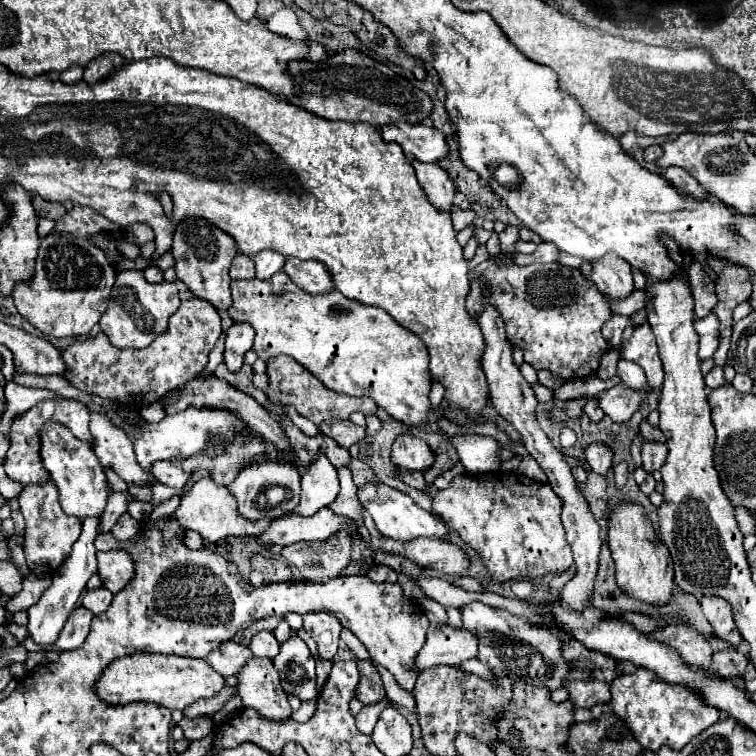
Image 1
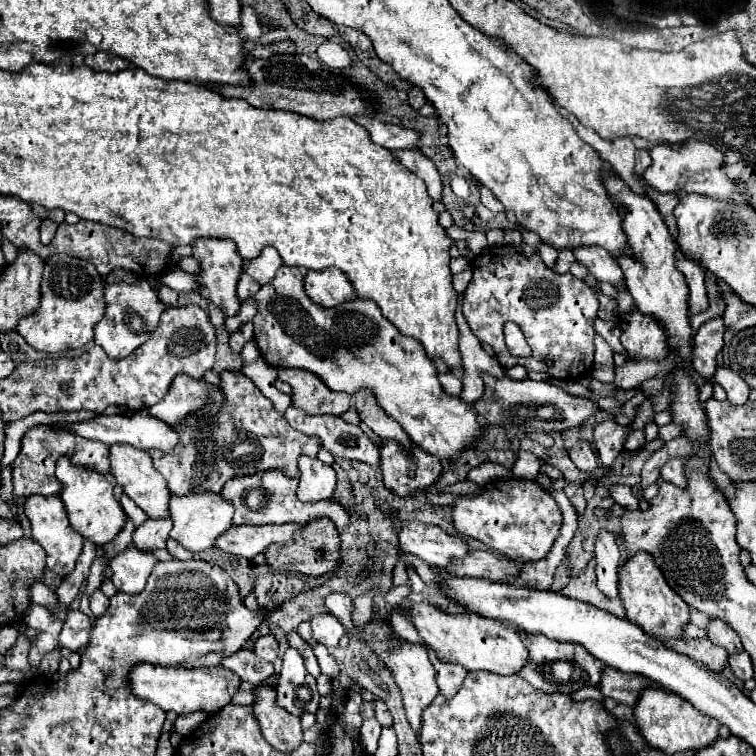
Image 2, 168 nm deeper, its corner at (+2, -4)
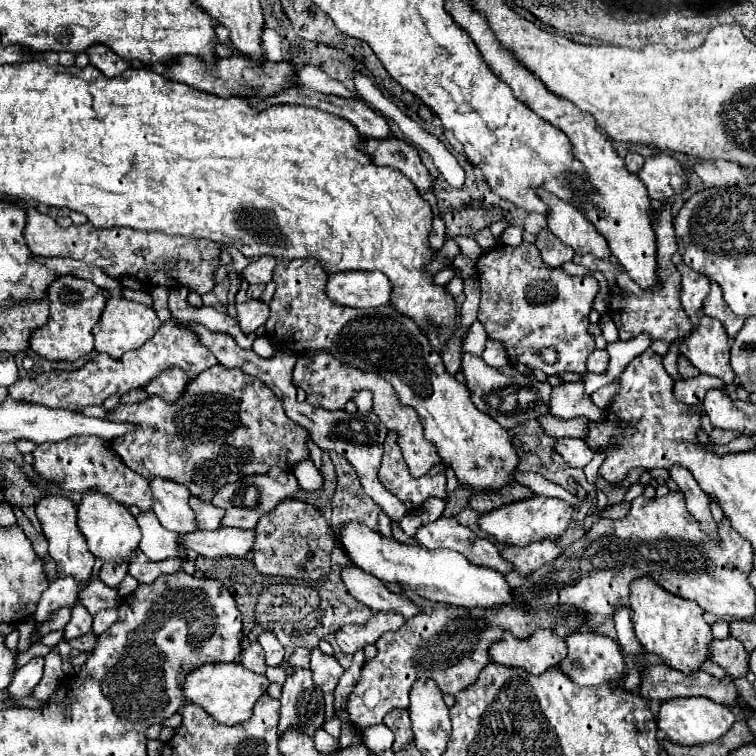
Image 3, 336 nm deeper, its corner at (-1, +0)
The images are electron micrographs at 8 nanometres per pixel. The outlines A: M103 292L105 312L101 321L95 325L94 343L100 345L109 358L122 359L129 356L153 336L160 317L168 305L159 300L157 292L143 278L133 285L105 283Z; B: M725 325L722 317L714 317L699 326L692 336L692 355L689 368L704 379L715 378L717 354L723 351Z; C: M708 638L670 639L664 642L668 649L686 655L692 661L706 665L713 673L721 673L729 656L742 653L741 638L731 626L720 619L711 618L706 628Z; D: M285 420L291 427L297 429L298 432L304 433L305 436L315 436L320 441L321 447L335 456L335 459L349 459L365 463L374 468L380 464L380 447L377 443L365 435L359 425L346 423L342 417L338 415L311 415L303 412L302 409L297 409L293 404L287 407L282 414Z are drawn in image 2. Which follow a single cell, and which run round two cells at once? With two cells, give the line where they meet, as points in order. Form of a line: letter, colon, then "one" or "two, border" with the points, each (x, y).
A: one
B: one
C: two, border (708, 638), (715, 644), (719, 644), (729, 655)
D: one

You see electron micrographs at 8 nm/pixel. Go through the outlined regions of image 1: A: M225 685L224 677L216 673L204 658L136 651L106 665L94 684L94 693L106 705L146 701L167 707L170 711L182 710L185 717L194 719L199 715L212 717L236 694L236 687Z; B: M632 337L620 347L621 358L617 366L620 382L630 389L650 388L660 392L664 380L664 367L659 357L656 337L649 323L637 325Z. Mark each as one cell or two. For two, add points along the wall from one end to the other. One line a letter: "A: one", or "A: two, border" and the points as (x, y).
A: two, border (226, 686), (223, 686), (213, 696), (198, 698), (182, 710)
B: two, border (622, 359), (631, 360), (642, 369), (648, 387)

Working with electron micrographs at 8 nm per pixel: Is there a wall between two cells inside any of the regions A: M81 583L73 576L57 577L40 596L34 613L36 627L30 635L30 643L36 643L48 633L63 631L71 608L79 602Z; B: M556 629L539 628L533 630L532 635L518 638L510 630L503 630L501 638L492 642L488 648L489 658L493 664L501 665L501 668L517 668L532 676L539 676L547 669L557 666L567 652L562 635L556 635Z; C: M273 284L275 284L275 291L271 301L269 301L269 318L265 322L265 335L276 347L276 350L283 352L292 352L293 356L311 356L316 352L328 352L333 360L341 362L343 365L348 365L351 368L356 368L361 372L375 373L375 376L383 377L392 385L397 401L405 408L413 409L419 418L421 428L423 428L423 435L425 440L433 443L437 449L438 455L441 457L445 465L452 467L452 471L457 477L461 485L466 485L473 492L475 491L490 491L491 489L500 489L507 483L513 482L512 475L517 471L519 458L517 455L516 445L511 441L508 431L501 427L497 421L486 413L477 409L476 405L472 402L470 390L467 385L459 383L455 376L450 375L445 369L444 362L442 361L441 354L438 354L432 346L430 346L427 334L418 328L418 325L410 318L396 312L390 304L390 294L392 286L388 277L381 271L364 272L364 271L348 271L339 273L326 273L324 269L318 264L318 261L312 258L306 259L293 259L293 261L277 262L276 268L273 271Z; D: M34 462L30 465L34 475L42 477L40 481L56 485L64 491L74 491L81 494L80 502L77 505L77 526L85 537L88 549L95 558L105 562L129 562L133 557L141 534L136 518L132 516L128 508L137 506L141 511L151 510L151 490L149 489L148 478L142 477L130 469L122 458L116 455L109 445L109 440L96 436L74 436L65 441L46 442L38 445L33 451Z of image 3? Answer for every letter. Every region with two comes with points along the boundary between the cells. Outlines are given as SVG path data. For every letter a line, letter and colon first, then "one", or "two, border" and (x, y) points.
A: two, border (70, 608), (57, 608), (36, 624)
B: one
C: two, border (329, 273), (324, 282), (324, 292), (338, 304), (357, 307), (374, 307), (388, 304)
D: two, border (81, 494), (85, 490), (94, 488), (109, 494), (127, 508)

